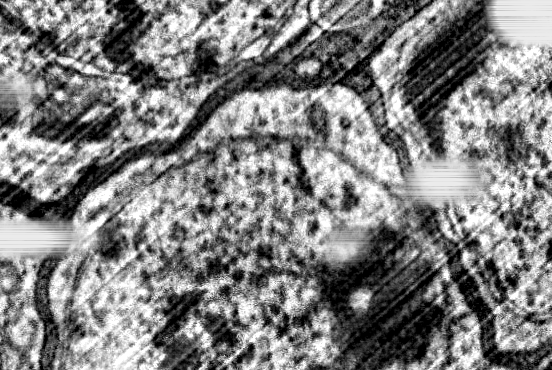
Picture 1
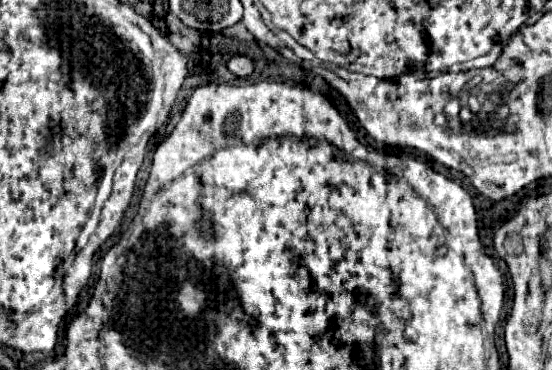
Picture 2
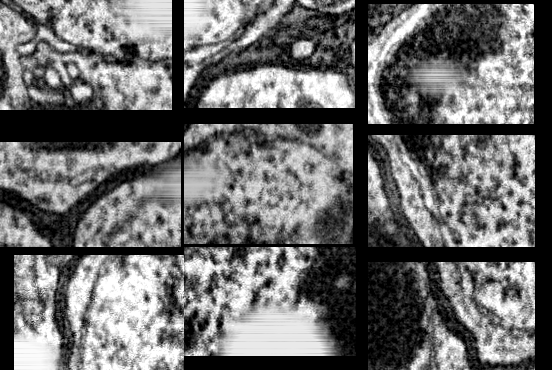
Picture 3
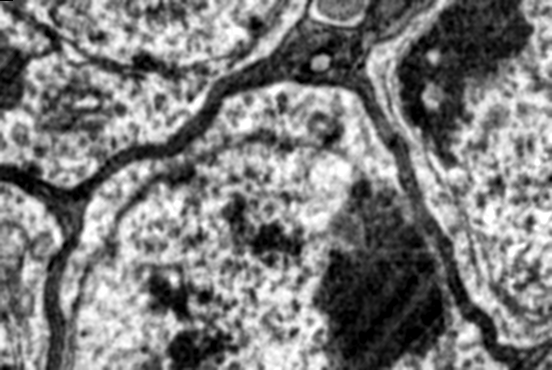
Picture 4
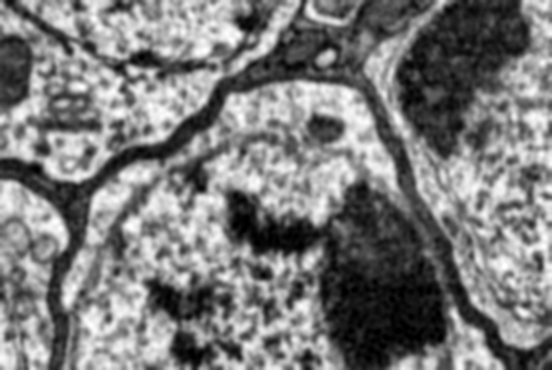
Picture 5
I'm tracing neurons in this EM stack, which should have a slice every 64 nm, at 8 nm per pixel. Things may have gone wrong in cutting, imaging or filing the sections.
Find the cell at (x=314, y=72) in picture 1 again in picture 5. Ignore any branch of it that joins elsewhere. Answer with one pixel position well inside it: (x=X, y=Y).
(x=328, y=57)

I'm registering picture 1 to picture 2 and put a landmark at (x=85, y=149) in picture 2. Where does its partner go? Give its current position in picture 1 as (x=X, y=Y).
(x=466, y=149)

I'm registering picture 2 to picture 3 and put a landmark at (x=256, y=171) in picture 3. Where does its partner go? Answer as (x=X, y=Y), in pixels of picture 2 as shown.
(x=280, y=174)

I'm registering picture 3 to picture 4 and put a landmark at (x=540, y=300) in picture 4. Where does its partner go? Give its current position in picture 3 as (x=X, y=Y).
(x=522, y=315)

